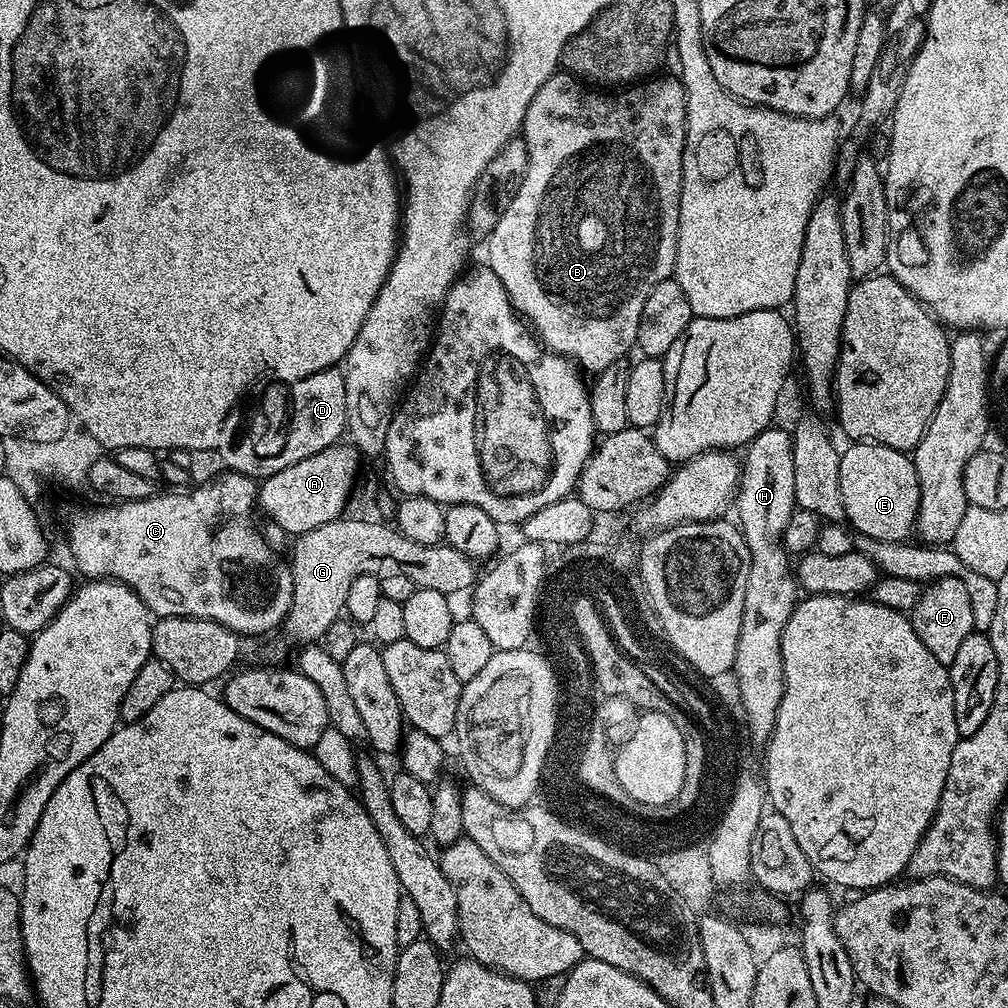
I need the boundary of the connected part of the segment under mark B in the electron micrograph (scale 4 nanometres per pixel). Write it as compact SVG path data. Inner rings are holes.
M558 70L534 96L534 102L526 112L522 137L528 147L528 165L520 185L511 193L512 201L502 208L497 224L486 236L488 241L487 267L498 274L498 282L506 286L506 294L513 308L530 325L537 340L558 356L575 362L581 369L599 374L616 361L623 361L628 351L633 351L638 322L642 318L642 306L650 298L650 290L658 282L669 279L676 270L676 239L680 229L680 195L682 194L682 166L684 165L684 139L688 133L688 103L684 84L675 75L661 80L649 79L620 90L617 96L603 96L591 92L587 83L581 82L572 72Z

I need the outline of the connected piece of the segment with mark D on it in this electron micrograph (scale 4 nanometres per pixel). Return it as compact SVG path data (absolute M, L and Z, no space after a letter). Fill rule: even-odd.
M339 367L327 368L324 372L310 374L305 380L297 380L295 383L296 428L292 428L292 440L288 440L288 448L284 448L276 460L264 460L264 464L256 464L256 456L252 456L252 460L248 460L248 464L252 464L252 468L248 468L250 477L267 478L278 474L278 470L286 470L286 466L294 466L294 462L302 462L302 458L310 458L310 454L326 450L345 435L348 423L343 371Z

